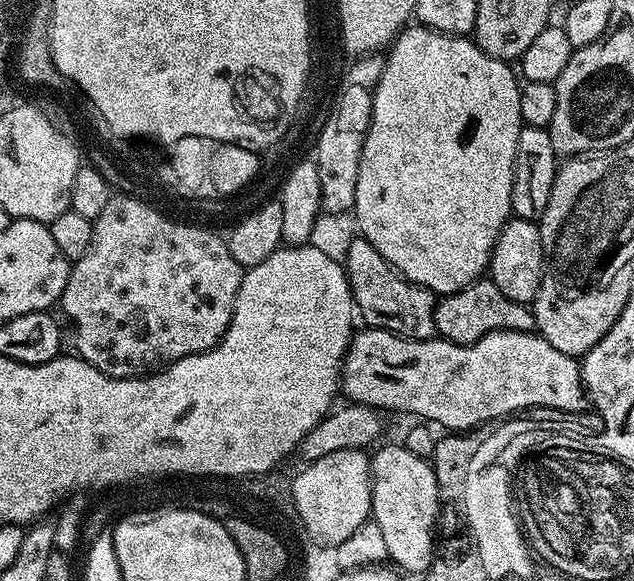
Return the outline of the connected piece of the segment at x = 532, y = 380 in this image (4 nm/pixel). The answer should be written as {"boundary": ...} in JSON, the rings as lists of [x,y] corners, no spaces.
{"boundary":[[[364,326],[362,330],[352,334],[341,364],[341,391],[344,396],[348,395],[347,399],[352,404],[412,411],[425,418],[422,420],[440,423],[447,427],[443,429],[452,429],[457,433],[478,428],[475,426],[486,419],[499,419],[514,411],[523,413],[528,409],[551,408],[555,411],[583,413],[588,410],[589,400],[584,390],[580,360],[574,355],[553,349],[553,345],[549,345],[549,341],[545,341],[538,333],[494,331],[466,347],[460,343],[450,343],[442,337],[407,339],[404,335],[394,335],[379,327]]]}

